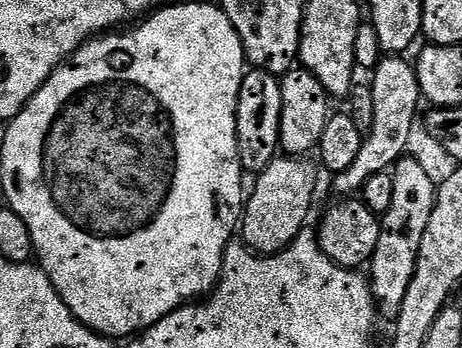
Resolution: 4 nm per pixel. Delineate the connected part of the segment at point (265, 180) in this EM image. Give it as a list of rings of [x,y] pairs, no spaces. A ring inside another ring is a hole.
[[[278,156],[260,174],[256,175],[254,184],[245,199],[243,217],[239,223],[239,234],[244,245],[261,256],[279,254],[297,239],[297,233],[306,229],[309,209],[313,206],[313,174],[309,171],[308,161],[297,156]]]

